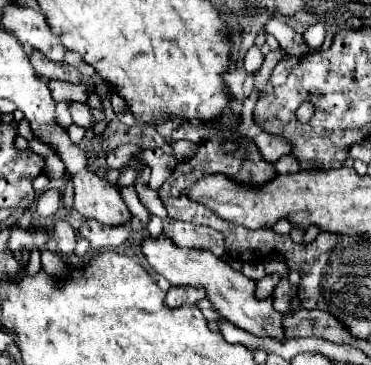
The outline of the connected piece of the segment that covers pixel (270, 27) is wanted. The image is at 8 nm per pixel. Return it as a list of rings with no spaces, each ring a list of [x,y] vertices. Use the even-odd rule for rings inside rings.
[[[270,17],[266,23],[264,23],[264,29],[266,33],[274,35],[280,43],[280,47],[288,53],[288,55],[304,55],[308,51],[308,45],[302,37],[302,33],[294,31],[292,27],[288,27],[286,23],[282,23],[278,17]]]

